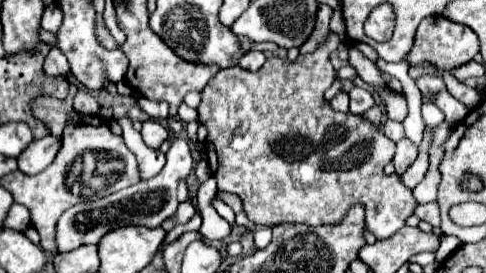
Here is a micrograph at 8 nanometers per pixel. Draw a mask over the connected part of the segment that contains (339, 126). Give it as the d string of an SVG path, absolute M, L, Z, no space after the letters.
M329 34L327 42L313 54L299 56L293 64L269 56L257 72L241 70L241 66L219 70L205 86L203 100L197 108L199 122L209 130L205 140L207 162L219 190L237 194L243 200L245 214L255 224L339 224L351 206L361 204L365 208L365 230L381 240L405 226L417 202L413 192L401 184L399 176L387 176L383 172L383 166L393 160L395 144L383 134L381 126L351 112L335 112L325 100L325 88L333 84L335 74L329 56L337 50L339 42L337 34Z

